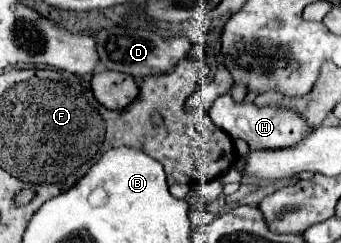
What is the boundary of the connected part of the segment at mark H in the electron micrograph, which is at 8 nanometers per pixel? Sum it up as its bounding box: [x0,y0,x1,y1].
[208,93,312,151]

